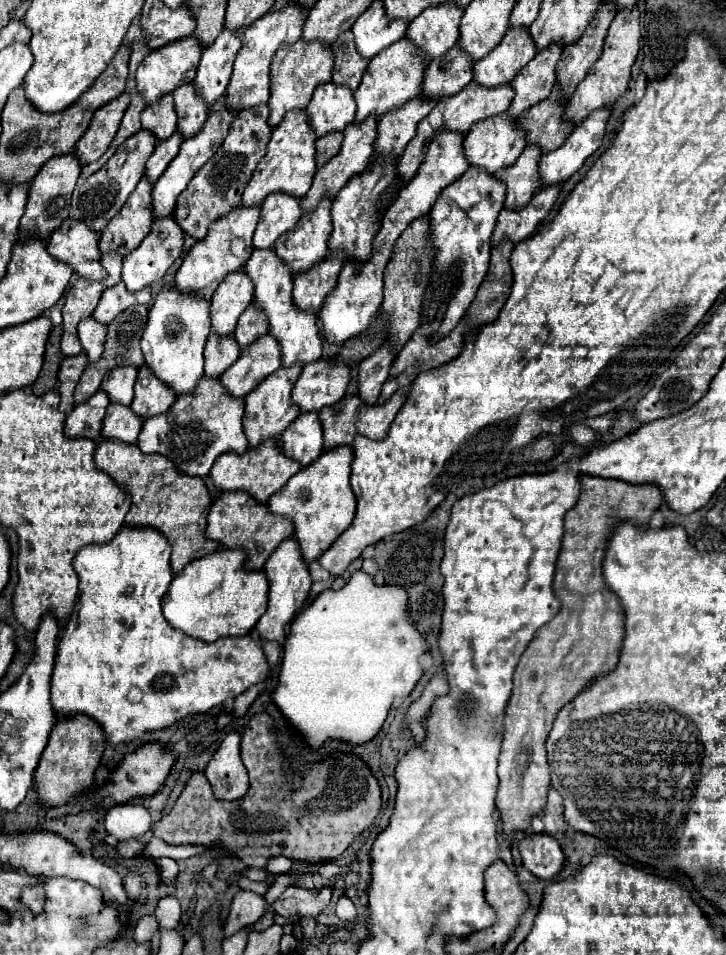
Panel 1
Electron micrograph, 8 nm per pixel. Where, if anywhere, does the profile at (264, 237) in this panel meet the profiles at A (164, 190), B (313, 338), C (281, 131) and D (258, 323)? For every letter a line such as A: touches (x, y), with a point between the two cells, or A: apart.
A: apart
B: touches (263, 249)
C: touches (282, 192)
D: apart

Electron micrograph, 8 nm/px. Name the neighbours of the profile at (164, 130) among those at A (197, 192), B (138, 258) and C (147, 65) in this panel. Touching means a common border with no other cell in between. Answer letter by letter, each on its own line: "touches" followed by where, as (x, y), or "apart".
A: apart
B: apart
C: touches (158, 99)

